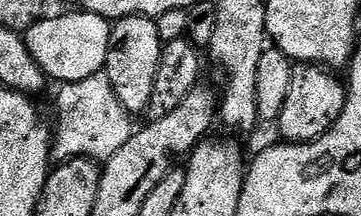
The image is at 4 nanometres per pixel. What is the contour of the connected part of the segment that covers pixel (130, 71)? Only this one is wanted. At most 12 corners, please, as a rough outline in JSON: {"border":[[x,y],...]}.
{"border":[[156,19],[114,23],[106,73],[143,115],[161,49]]}

